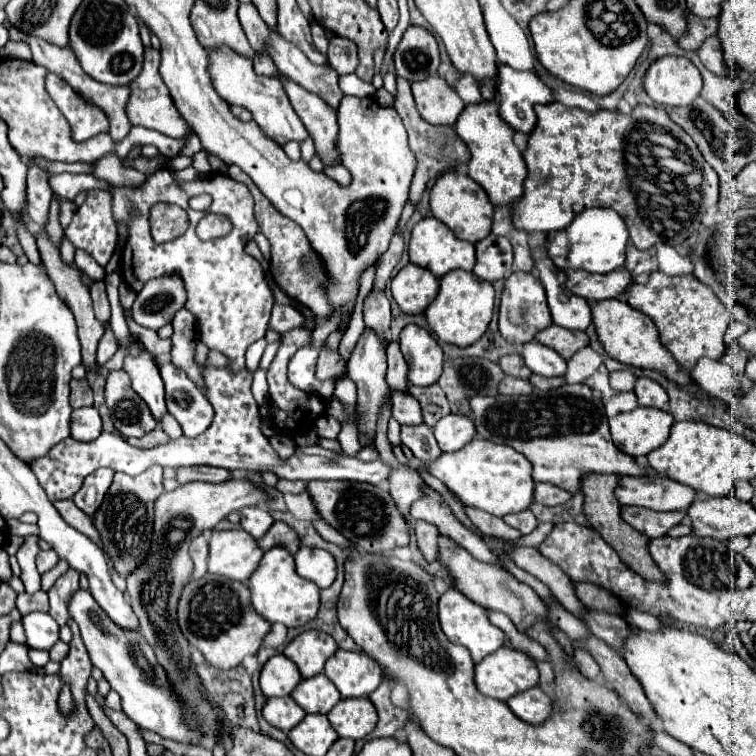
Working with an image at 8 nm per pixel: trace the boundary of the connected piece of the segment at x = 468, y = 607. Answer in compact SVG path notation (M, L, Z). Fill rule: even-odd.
M447 589L441 595L441 599L439 599L439 623L441 623L441 629L451 643L463 645L471 651L471 657L475 663L479 663L489 653L497 651L505 641L505 633L499 627L491 625L485 611L481 607L477 607L477 603L473 603L471 599L465 599L465 595L461 595L461 591L457 593L453 589Z

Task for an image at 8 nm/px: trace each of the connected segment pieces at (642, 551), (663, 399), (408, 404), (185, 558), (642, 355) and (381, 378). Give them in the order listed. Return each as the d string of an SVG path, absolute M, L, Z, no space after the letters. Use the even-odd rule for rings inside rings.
M585 475L585 479L581 479L581 492L585 495L583 513L591 527L617 551L617 555L621 557L621 561L627 567L631 567L633 571L637 571L641 577L645 577L649 581L661 581L663 575L647 551L649 539L645 535L641 535L637 529L633 529L631 525L627 525L619 515L621 505L617 503L617 499L613 495L617 481L619 481L617 475Z
M639 377L635 383L635 395L641 407L655 407L655 409L667 409L669 397L665 393L665 389L649 379L649 377Z
M393 393L393 417L401 423L401 425L421 425L421 407L417 403L417 399L413 399L411 395L403 395L403 393Z
M229 479L225 483L203 483L193 481L177 487L171 493L163 493L157 499L157 515L155 515L155 531L153 543L149 551L149 559L129 575L127 593L131 597L131 607L139 619L141 633L155 649L159 663L165 667L171 683L183 699L187 709L189 727L201 727L207 735L209 731L217 731L219 723L219 707L203 695L197 673L189 667L189 643L177 627L177 601L181 595L183 583L189 579L193 571L193 561L189 557L189 539L201 535L205 529L213 529L221 519L225 519L233 511L241 511L243 507L253 507L263 501L271 501L273 497L259 485L249 479Z
M609 299L609 301L601 301L593 309L593 323L597 327L599 341L603 343L605 351L615 361L621 361L621 363L627 363L633 367L641 367L641 369L661 371L661 375L669 375L669 379L677 379L677 383L681 383L681 387L689 387L689 379L693 379L693 377L677 365L673 355L669 355L669 351L665 351L665 347L661 347L657 329L653 327L653 321L649 317L641 315L637 309L629 307L627 303L621 303L619 299Z
M365 328L361 339L357 341L357 347L353 351L353 359L351 365L347 369L347 375L355 381L357 385L357 411L359 411L359 431L361 433L369 433L375 435L375 425L377 425L377 417L379 417L379 407L385 399L385 395L389 393L389 385L385 383L385 369L387 369L387 361L385 361L385 349L381 345L381 341L377 339L377 335L369 328Z

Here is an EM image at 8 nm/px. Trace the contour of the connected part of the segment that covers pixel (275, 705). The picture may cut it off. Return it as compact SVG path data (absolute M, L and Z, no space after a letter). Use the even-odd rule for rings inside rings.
M289 695L279 697L279 699L267 699L263 705L265 721L281 731L289 731L295 725L299 725L305 715L307 713L301 711L301 707Z

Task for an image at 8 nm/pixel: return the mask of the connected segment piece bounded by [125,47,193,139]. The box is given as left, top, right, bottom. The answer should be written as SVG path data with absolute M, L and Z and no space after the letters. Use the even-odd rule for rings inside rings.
M153 47L145 49L143 71L137 79L133 79L129 89L131 89L131 95L125 111L131 125L141 125L145 129L153 129L175 139L183 139L185 135L193 133L193 129L189 129L189 123L181 119L181 113L177 111L177 107L173 107L173 99L169 99L169 89L165 87L165 81L159 75L159 51L155 51Z

